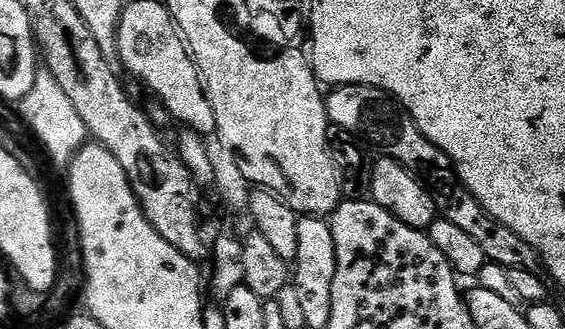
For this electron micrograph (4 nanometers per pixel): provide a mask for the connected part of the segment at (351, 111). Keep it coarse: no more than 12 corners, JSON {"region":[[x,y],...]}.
{"region":[[333,88],[331,124],[394,159],[437,214],[491,264],[539,274],[530,243],[498,223],[451,159],[387,91]]}

